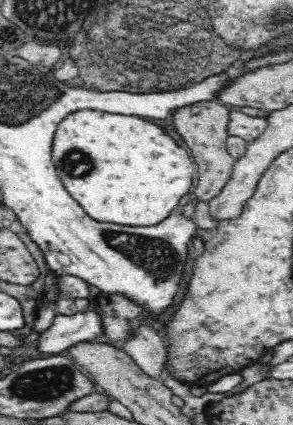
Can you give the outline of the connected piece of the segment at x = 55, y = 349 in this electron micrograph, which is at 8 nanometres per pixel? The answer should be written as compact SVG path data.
M90 300L86 312L76 312L72 316L56 314L54 324L40 336L40 352L60 354L76 344L92 344L92 340L106 336L106 314L100 312L98 300Z

